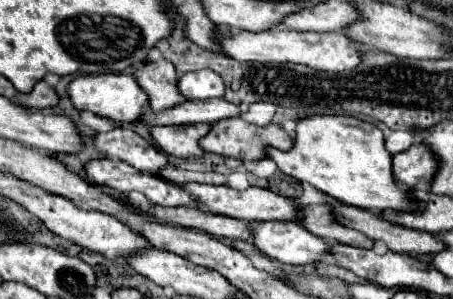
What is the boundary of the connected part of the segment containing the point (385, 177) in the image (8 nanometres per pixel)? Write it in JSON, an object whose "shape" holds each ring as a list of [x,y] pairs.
{"shape":[[[311,116],[297,122],[295,146],[287,152],[269,150],[279,170],[299,182],[307,182],[333,196],[341,204],[373,212],[413,212],[417,200],[413,192],[401,190],[393,176],[393,156],[385,150],[383,132],[353,116]]]}

